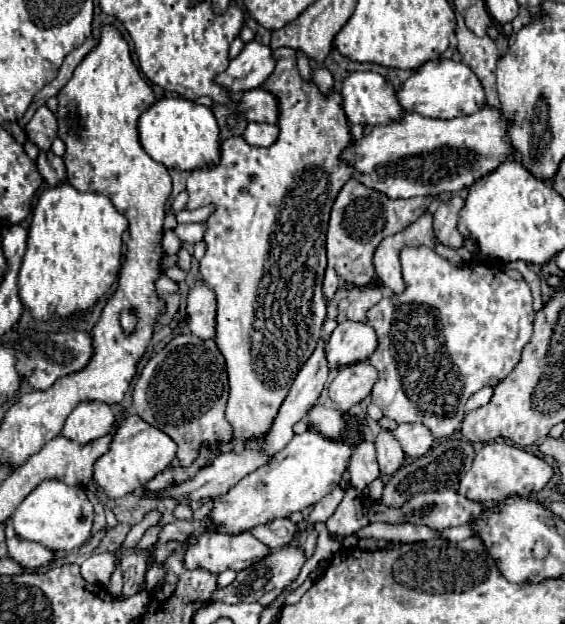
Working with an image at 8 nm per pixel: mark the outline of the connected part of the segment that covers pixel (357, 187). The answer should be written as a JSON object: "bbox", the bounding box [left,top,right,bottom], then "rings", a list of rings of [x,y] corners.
{"bbox":[325,180,431,286],"rings":[[[349,180],[337,194],[333,210],[331,210],[331,220],[327,228],[327,244],[325,244],[329,266],[335,268],[335,272],[345,282],[351,282],[355,286],[367,286],[375,276],[371,258],[377,244],[385,236],[391,236],[403,230],[405,226],[409,226],[413,220],[417,220],[421,216],[421,208],[427,210],[429,202],[431,202],[429,196],[409,198],[409,200],[391,200],[381,192],[365,188],[357,180]]]}

